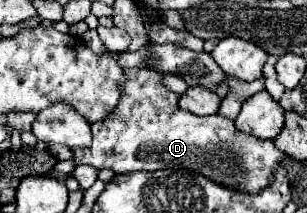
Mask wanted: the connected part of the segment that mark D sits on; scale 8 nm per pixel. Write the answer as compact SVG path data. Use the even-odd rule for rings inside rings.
M126 69L126 85L124 95L112 113L110 119L104 119L102 123L92 123L92 145L86 149L74 149L74 161L76 165L92 165L96 169L112 169L114 173L132 173L132 171L158 171L158 169L188 169L202 173L204 177L222 183L226 187L242 189L248 193L258 193L258 189L264 189L270 183L270 173L274 167L286 157L282 151L274 147L272 141L262 141L258 137L240 133L234 127L232 119L226 119L222 115L208 115L198 117L188 111L182 111L178 107L178 95L172 93L162 85L160 75L154 69Z

